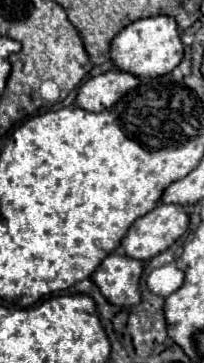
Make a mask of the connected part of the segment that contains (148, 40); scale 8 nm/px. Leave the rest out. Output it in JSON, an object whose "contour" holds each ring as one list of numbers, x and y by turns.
{"contour":[[153,16,153,18,143,18,129,24,125,30,121,30,113,38,111,60,123,72,135,74,139,78,157,78,157,76,173,72,173,68,179,66,179,62,183,60,183,52,185,52,185,46,181,42,175,18]]}

